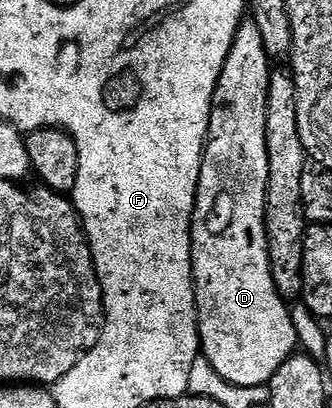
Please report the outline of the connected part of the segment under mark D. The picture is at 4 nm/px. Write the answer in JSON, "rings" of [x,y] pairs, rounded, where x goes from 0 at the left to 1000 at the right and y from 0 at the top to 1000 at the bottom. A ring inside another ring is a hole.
{"rings":[[[738,47],[714,66],[690,145],[666,174],[666,194],[642,233],[623,355],[611,363],[605,429],[575,539],[575,652],[587,676],[605,865],[642,909],[666,919],[666,929],[714,949],[804,944],[834,900],[846,900],[846,890],[858,890],[858,880],[904,853],[901,806],[864,760],[867,740],[822,694],[804,623],[798,498],[810,380],[798,360],[798,262],[819,176],[822,159],[798,125],[798,105],[786,105],[774,56]]]}

